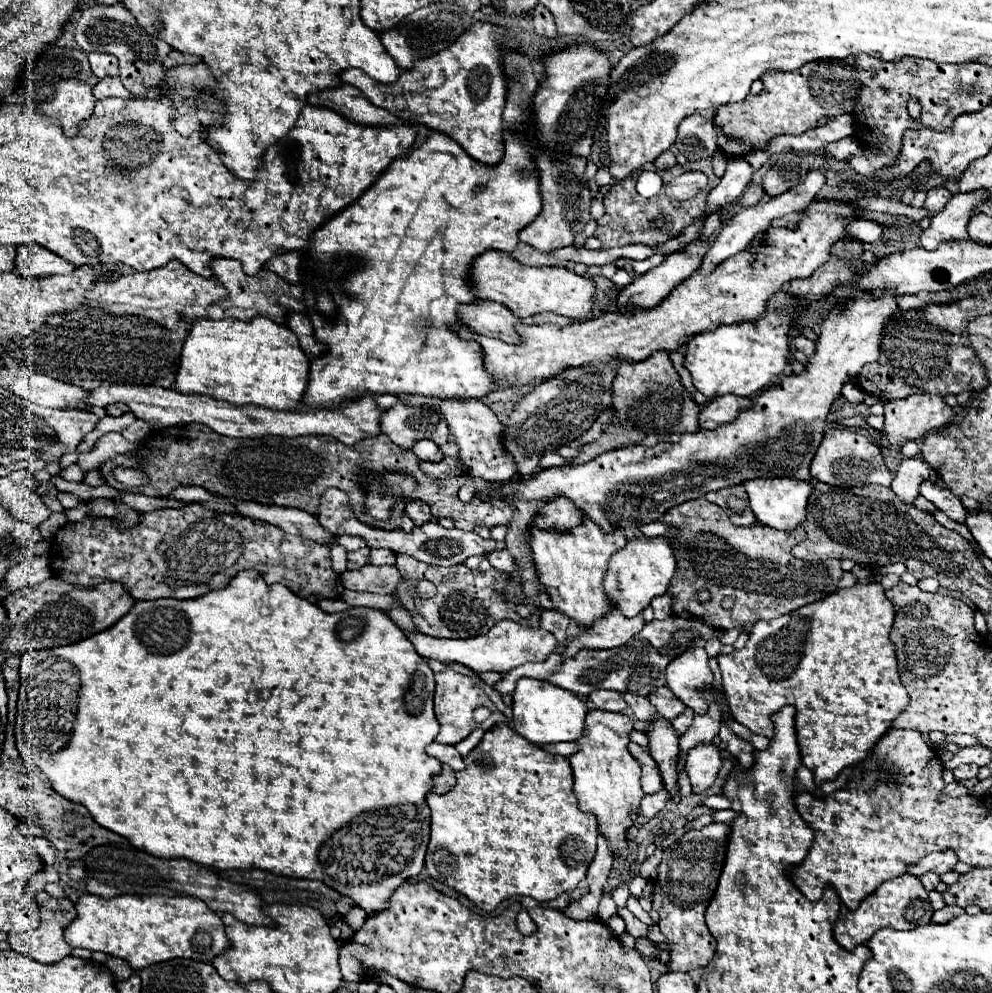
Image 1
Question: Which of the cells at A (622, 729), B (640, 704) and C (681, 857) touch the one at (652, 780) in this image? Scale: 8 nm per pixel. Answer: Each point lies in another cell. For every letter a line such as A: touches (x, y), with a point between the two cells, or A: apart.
A: touches (639, 766)
B: apart
C: apart

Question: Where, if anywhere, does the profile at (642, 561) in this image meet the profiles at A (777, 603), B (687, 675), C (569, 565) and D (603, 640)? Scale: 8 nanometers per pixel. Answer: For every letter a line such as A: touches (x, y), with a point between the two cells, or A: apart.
A: touches (675, 568)
B: apart
C: touches (607, 573)
D: touches (625, 615)

